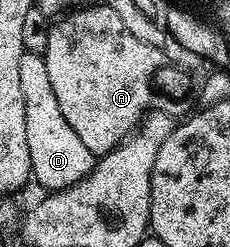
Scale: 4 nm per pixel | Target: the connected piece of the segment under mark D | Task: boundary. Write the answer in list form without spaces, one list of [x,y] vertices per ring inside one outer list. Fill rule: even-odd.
[[[25,51],[19,75],[26,104],[26,138],[30,145],[32,179],[40,182],[45,192],[64,190],[87,177],[94,166],[94,157],[90,149],[82,145],[78,133],[70,129],[66,117],[62,117],[62,109],[58,109],[56,94],[50,86],[50,72],[46,70],[43,55]]]

